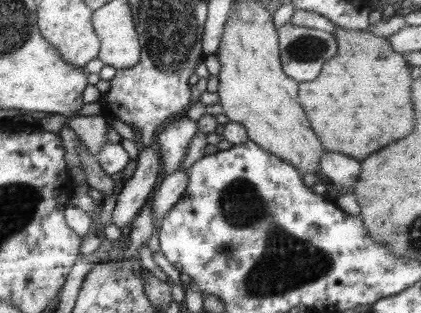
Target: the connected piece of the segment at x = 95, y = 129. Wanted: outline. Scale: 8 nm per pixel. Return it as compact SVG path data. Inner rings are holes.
M102 115L99 116L79 116L67 118L67 126L71 127L77 134L80 141L85 143L85 147L97 156L99 149L107 143L107 120Z

